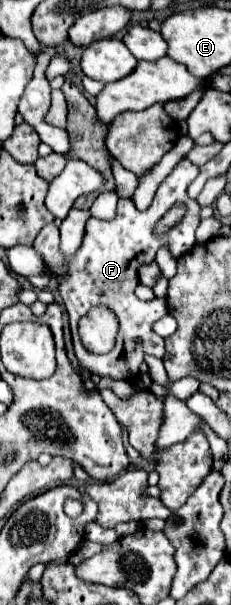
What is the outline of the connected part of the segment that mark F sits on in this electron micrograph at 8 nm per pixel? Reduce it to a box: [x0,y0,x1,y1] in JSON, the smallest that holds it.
[34,160,200,380]

